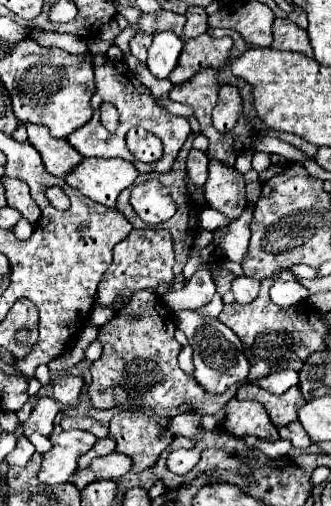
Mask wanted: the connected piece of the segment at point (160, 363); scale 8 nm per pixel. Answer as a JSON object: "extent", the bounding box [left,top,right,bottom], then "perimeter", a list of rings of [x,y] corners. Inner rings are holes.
{"extent":[88,291,253,419],"perimeter":[[[138,291],[132,301],[116,313],[106,325],[100,327],[98,341],[104,345],[102,357],[92,363],[92,383],[88,387],[88,397],[94,407],[100,409],[132,409],[140,411],[140,407],[156,411],[164,419],[172,419],[180,413],[192,413],[202,409],[204,414],[218,413],[226,401],[234,397],[243,385],[253,384],[247,380],[239,382],[224,391],[222,395],[206,391],[196,383],[194,377],[188,377],[178,365],[178,353],[182,345],[174,339],[174,317],[170,309],[164,307],[156,293]],[[130,315],[140,315],[138,321],[130,321]]]}

